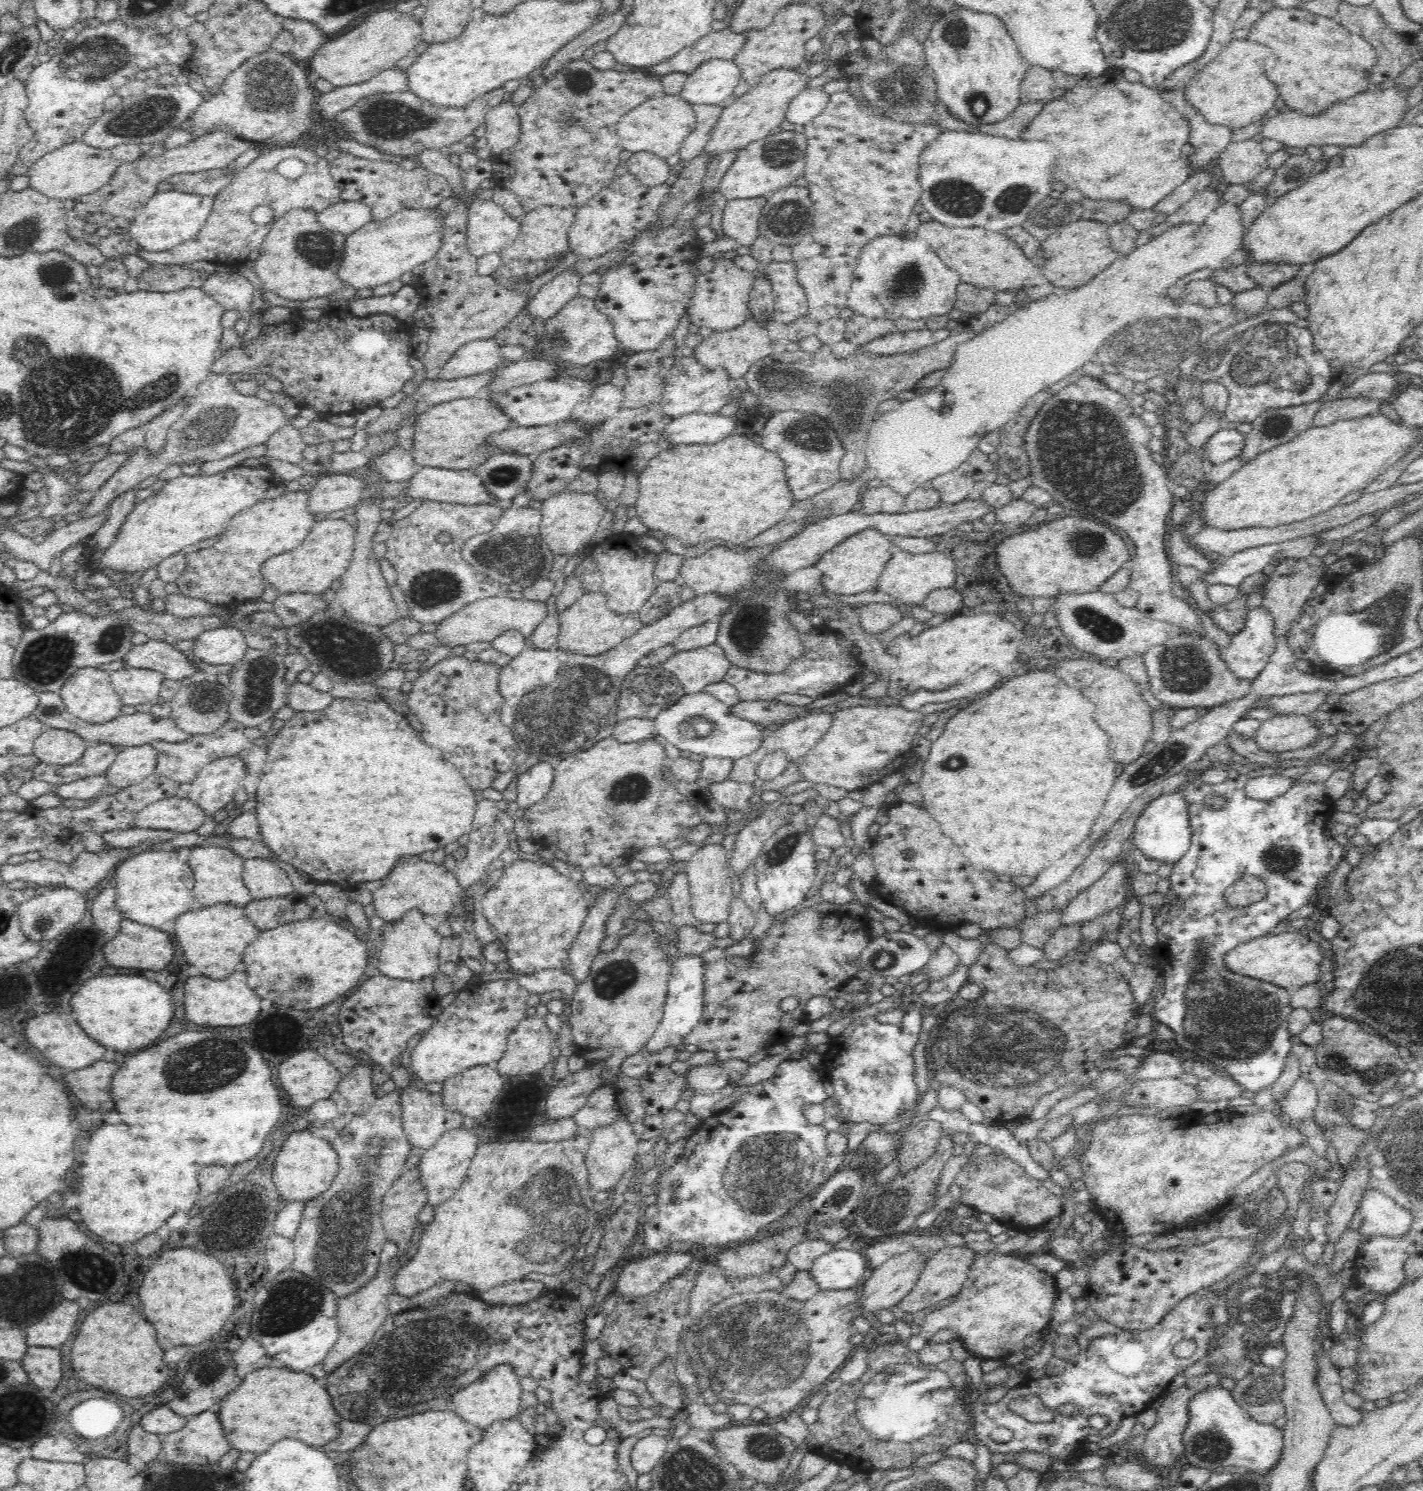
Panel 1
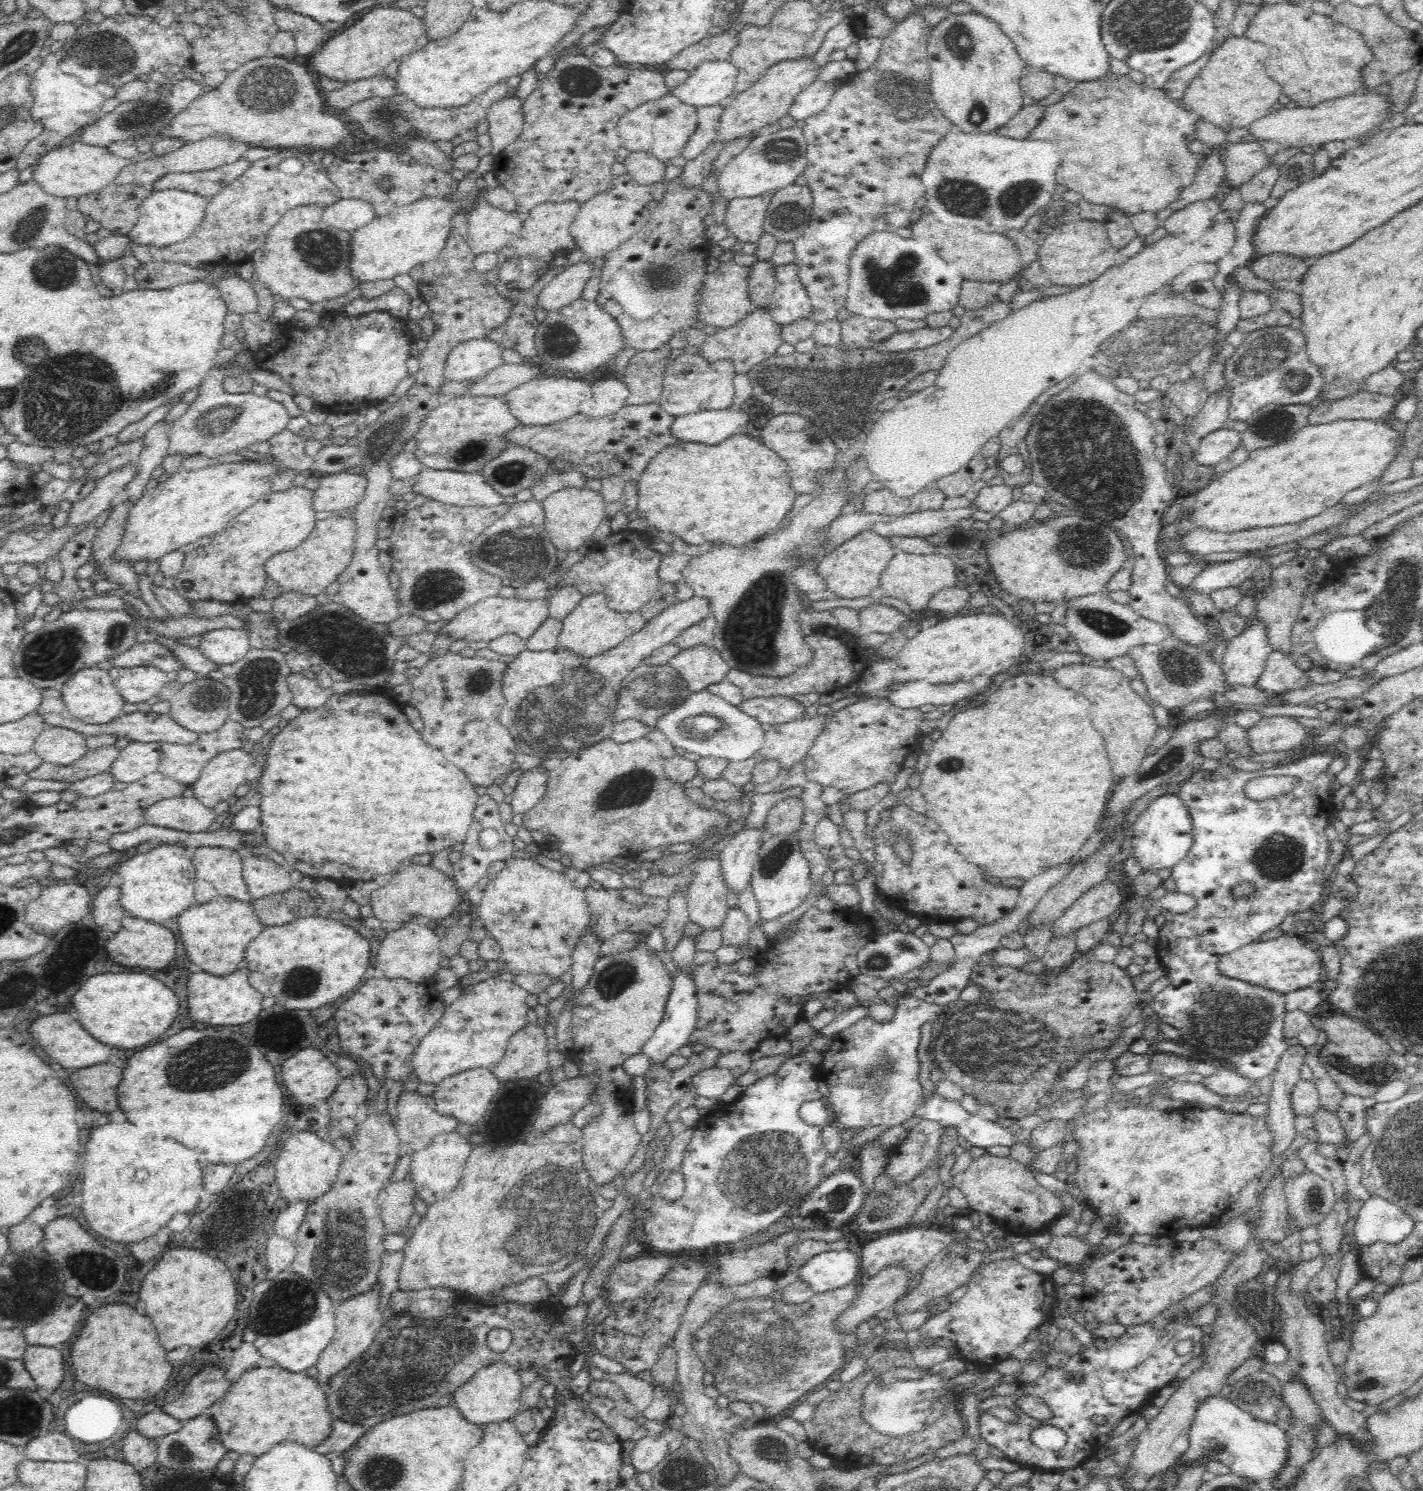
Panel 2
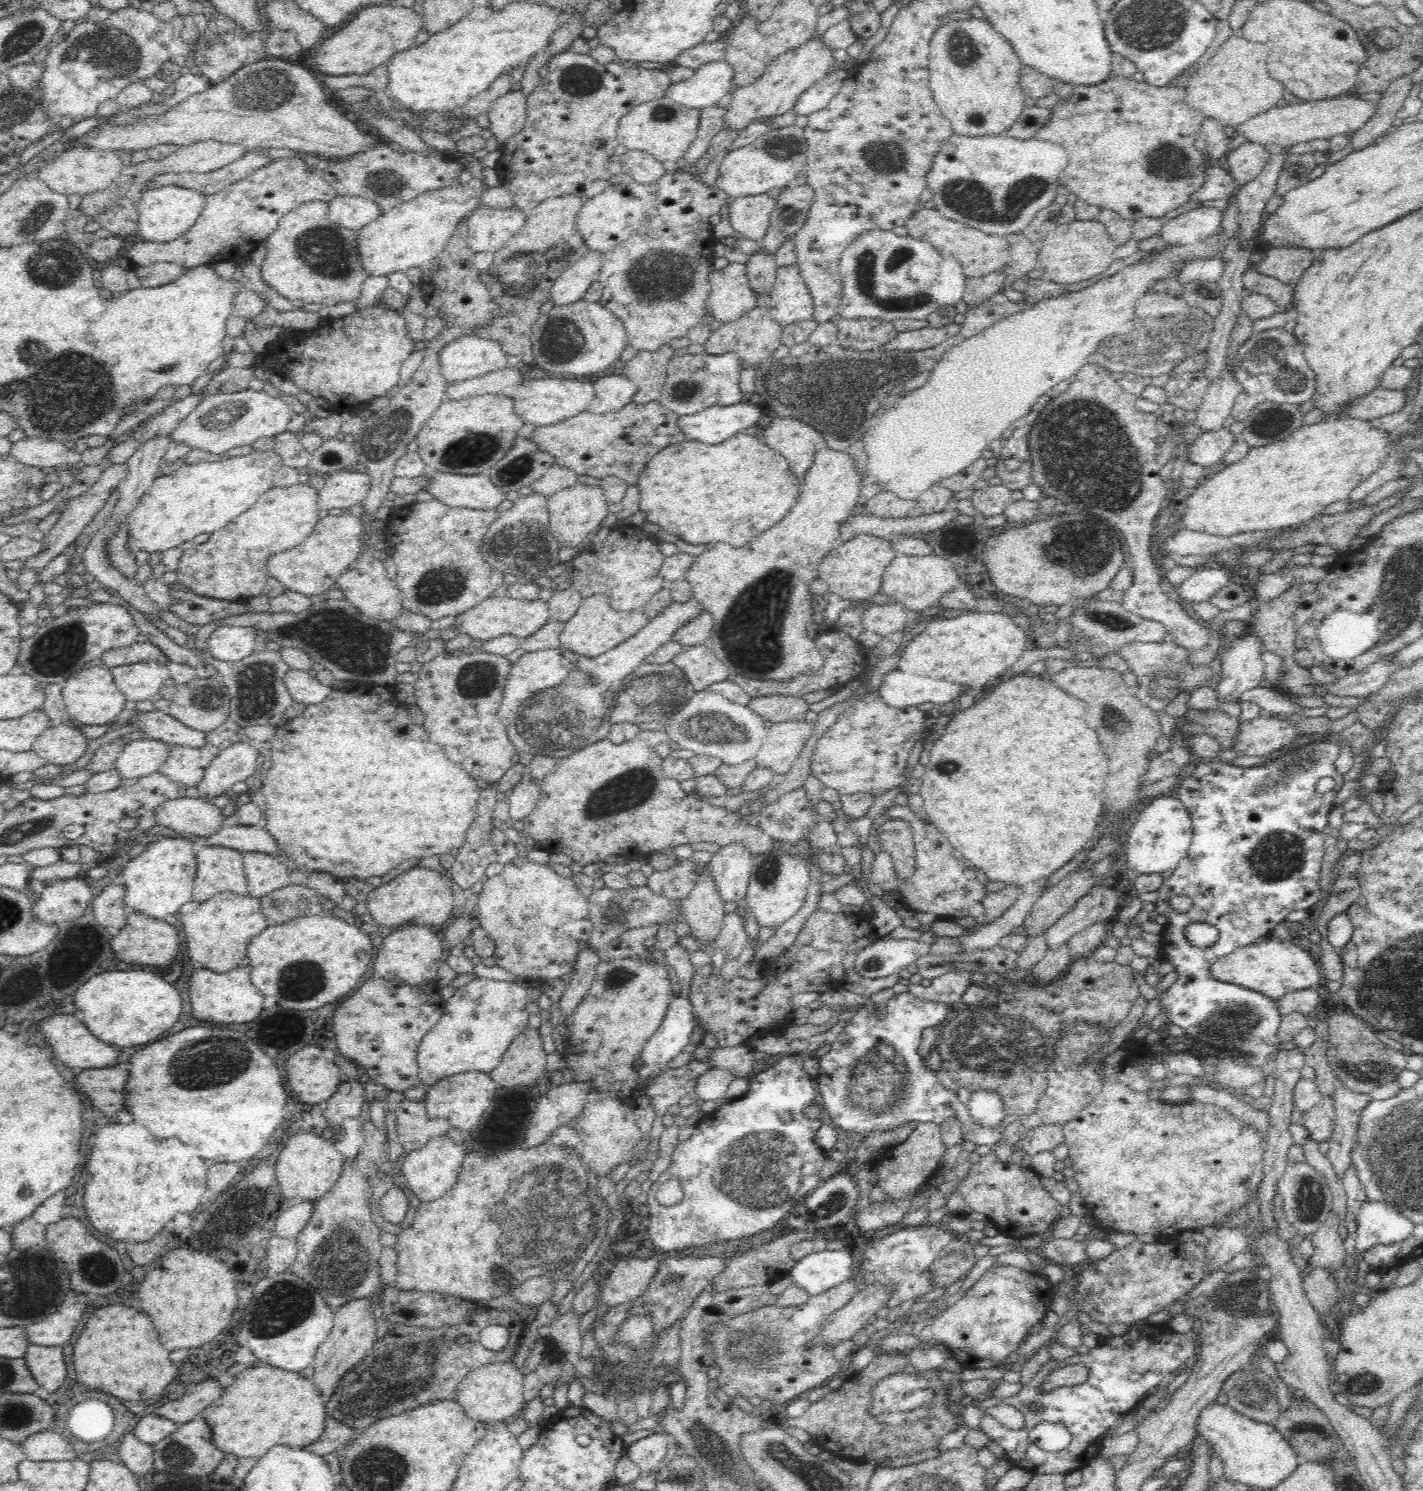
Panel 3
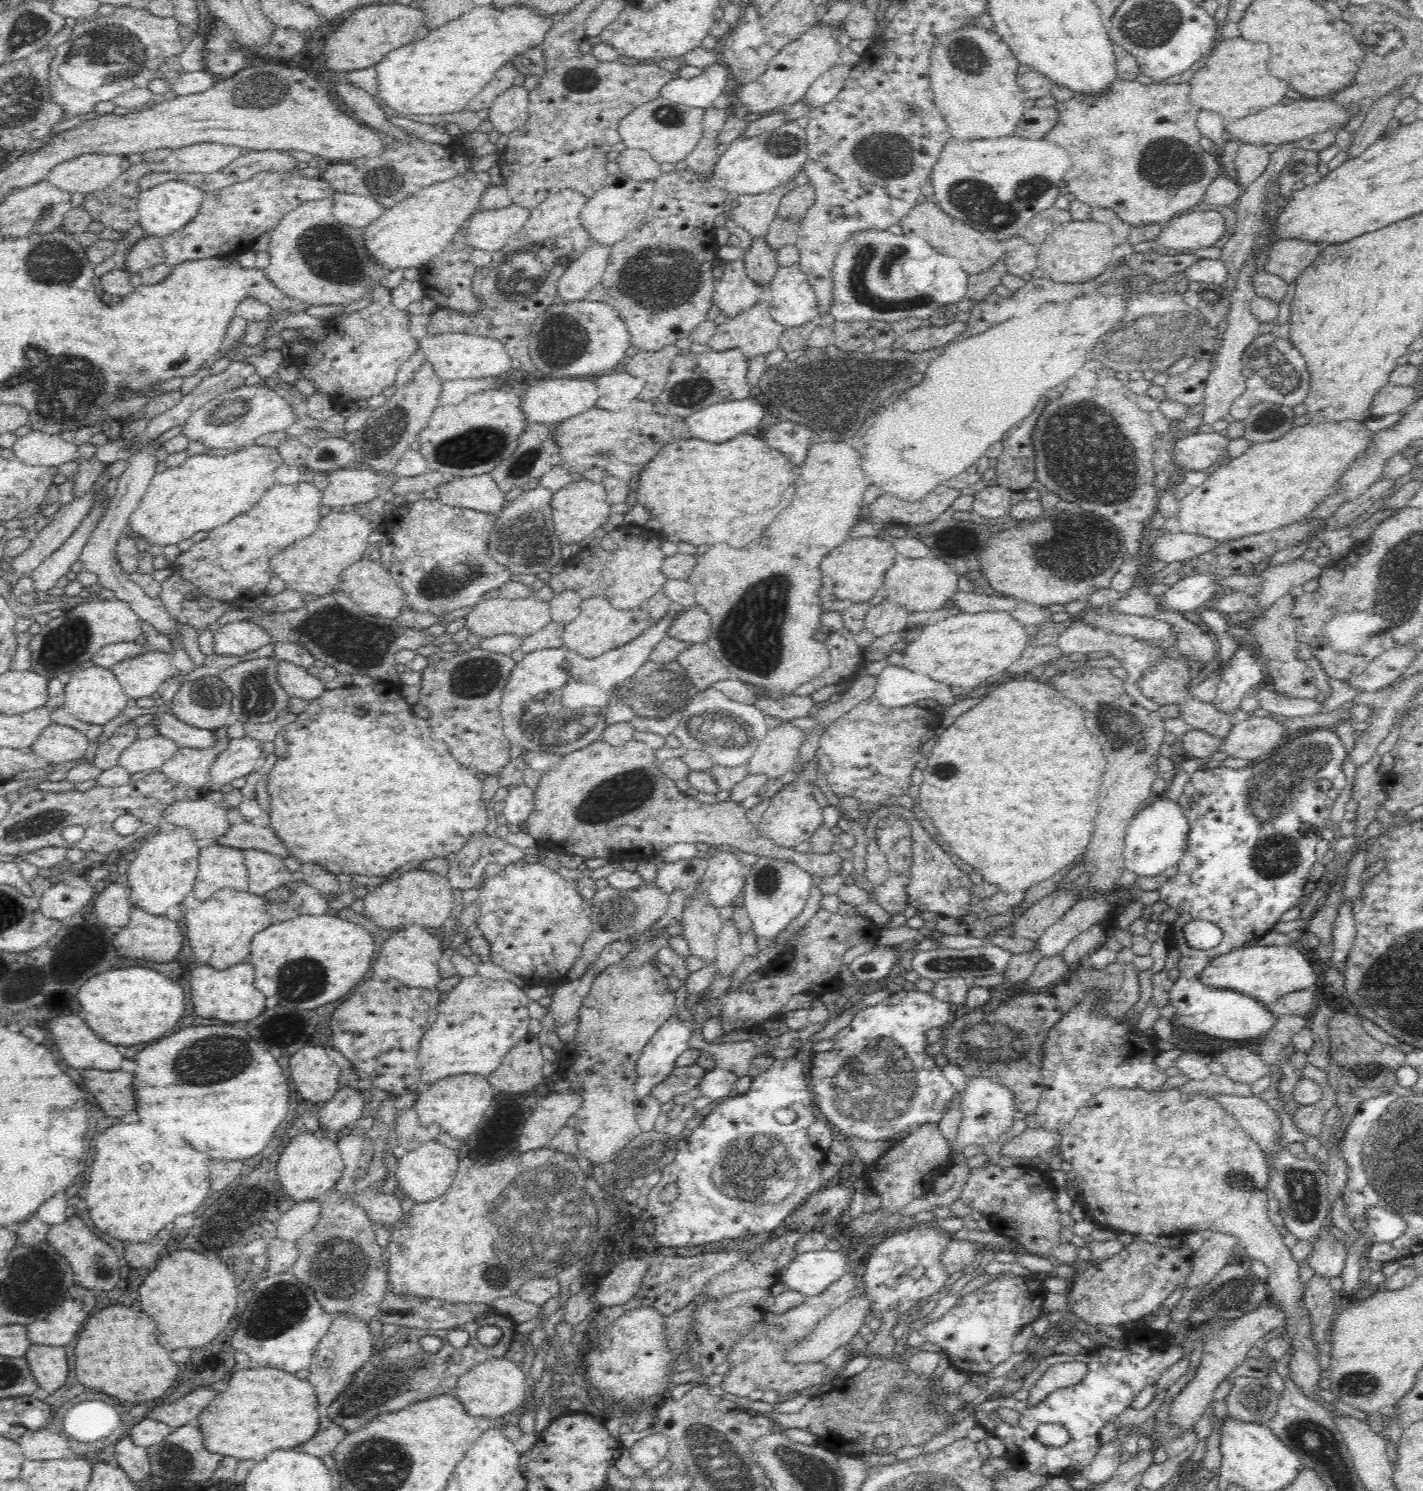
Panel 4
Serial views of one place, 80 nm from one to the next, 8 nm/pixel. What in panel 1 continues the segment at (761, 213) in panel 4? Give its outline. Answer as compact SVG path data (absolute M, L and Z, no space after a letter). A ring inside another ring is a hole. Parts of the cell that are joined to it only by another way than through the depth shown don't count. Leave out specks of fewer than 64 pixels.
M768 196L728 201L722 218L724 236L734 238L738 245L752 247L759 238L759 218Z

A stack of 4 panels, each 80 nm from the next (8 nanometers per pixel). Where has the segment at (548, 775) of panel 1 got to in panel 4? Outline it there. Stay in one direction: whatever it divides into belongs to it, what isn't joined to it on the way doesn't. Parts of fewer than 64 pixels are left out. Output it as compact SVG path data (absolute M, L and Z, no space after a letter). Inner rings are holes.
M520 783L505 798L501 820L508 825L526 823L535 805L536 790Z

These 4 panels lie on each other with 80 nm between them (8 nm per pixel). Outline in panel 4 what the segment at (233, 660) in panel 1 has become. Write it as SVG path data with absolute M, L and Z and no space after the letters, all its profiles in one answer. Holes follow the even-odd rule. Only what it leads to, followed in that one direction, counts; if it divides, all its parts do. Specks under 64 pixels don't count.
M236 621L213 631L214 651L222 657L240 657L275 643L272 635L254 621Z

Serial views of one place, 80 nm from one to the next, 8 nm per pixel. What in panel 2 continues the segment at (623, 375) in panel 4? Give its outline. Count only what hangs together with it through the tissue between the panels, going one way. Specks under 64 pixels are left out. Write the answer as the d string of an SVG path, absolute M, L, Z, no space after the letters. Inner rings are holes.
M608 375L593 384L593 397L580 404L580 413L603 417L618 412L630 396L630 389L616 376Z

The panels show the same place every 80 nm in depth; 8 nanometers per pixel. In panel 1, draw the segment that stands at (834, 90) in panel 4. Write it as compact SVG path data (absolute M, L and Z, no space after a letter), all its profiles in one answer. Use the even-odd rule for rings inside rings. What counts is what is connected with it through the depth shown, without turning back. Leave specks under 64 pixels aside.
M821 86L806 87L792 99L785 120L804 126L824 110L829 98Z

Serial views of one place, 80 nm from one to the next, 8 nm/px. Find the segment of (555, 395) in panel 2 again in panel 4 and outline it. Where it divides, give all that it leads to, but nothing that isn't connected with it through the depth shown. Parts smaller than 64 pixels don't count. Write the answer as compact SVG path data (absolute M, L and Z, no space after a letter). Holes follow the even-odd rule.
M556 378L556 380L546 380L542 384L522 384L522 386L532 386L528 390L522 391L522 413L526 415L528 423L558 423L576 416L581 412L586 412L596 407L598 400L597 386L594 380L578 378Z

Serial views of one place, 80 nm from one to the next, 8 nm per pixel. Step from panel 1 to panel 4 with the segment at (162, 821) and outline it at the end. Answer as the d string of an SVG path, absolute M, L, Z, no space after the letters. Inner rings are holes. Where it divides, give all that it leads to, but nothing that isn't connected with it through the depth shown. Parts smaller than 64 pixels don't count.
M204 797L201 799L180 800L170 804L164 810L164 822L170 822L176 827L186 827L192 831L194 838L202 840L218 840L230 828L225 805L217 804Z

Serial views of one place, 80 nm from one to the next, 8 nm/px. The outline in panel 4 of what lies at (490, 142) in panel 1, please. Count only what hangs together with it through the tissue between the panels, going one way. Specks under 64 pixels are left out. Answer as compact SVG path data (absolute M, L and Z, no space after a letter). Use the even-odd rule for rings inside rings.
M512 86L497 97L488 109L488 117L500 134L510 134L526 124L530 92L524 86Z

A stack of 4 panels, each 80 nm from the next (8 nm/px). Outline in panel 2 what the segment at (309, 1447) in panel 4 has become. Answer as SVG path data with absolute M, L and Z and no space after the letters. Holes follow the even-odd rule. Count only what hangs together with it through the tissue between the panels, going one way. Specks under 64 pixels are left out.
M334 1417L331 1422L332 1434L320 1444L312 1447L314 1452L321 1455L333 1456L349 1449L356 1441L360 1440L360 1436L364 1436L369 1429L366 1426L358 1424L350 1424L339 1418Z

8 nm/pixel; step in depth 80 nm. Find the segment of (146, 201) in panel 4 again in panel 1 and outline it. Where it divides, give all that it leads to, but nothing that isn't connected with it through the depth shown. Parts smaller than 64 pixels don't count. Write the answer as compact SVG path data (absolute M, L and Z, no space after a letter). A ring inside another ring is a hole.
M158 192L140 210L129 234L146 252L166 252L193 240L211 215L215 198L186 192Z

